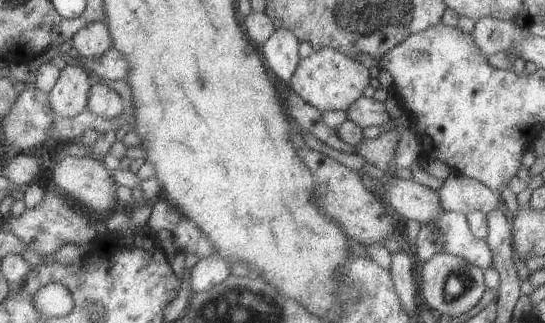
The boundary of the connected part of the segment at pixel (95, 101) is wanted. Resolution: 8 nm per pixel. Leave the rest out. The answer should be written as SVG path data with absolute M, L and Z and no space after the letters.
M98 82L88 91L87 107L102 119L114 119L123 113L124 101L114 89L104 82Z

